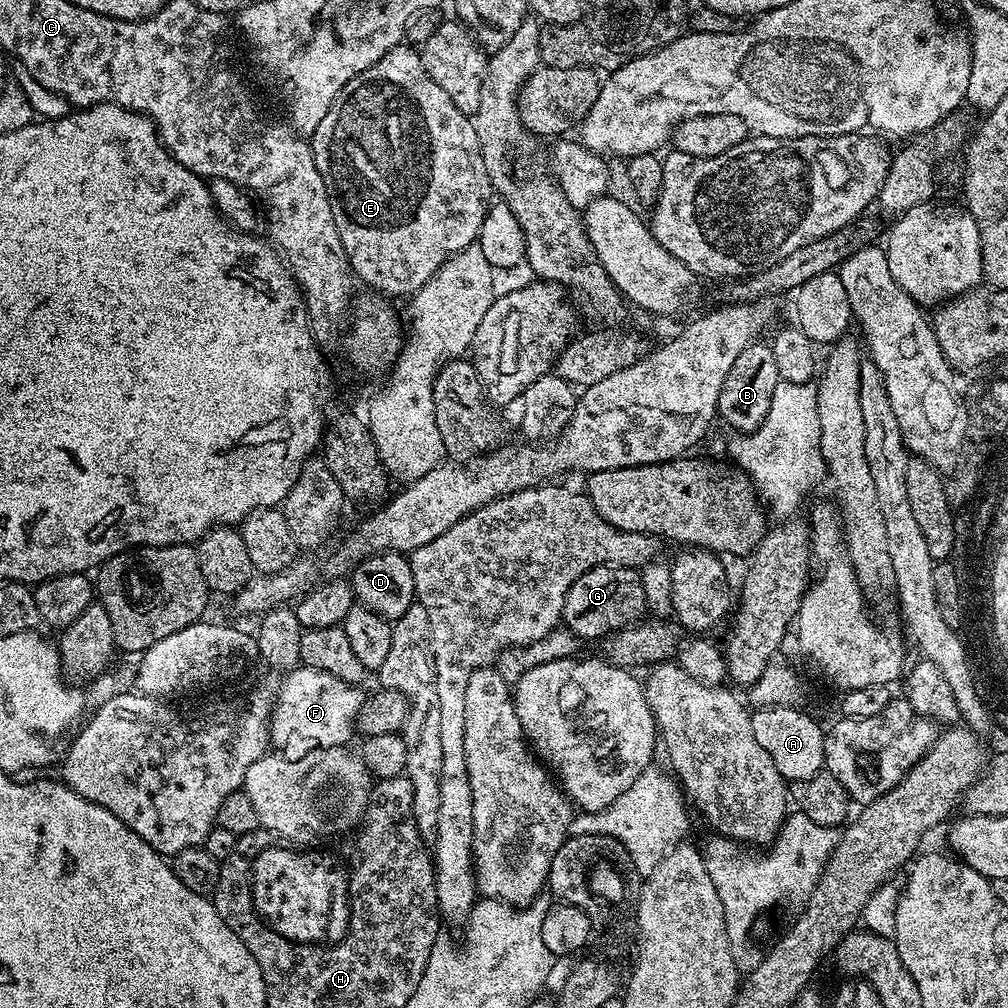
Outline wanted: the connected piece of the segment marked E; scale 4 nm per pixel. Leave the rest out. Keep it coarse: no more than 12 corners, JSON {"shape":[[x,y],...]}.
{"shape":[[401,42],[310,138],[355,279],[477,243],[472,120]]}

